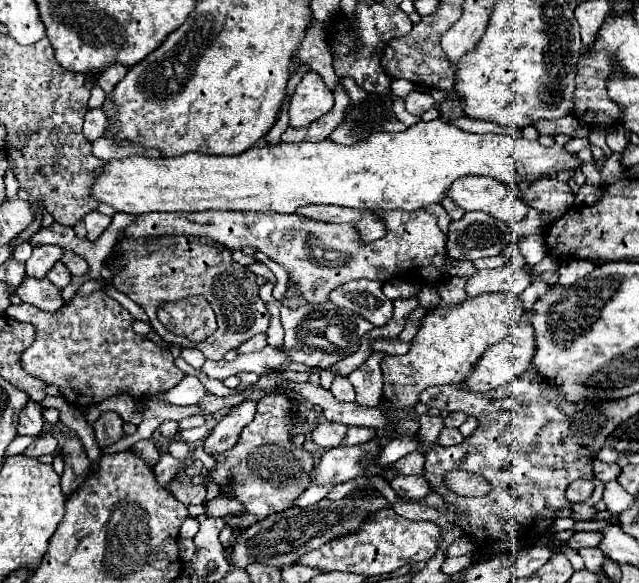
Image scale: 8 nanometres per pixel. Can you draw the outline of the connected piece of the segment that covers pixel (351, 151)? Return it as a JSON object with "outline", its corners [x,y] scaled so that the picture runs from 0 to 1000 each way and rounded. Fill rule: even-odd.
{"outline":[[[692,202],[673,209],[654,209],[632,226],[588,226],[573,240],[538,250],[516,237],[504,244],[460,244],[460,247],[429,247],[429,250],[397,250],[369,268],[326,268],[326,264],[285,264],[275,271],[228,271],[200,268],[191,274],[169,274],[141,326],[141,336],[156,350],[175,353],[182,364],[197,364],[207,370],[225,364],[307,364],[307,360],[397,360],[397,364],[463,364],[463,357],[485,350],[526,350],[560,360],[632,360],[648,364],[670,350],[689,346],[698,322],[717,302],[767,302],[811,322],[817,309],[836,309],[858,292],[905,292],[908,274],[898,264],[879,257],[867,247],[861,254],[842,247],[839,240],[801,237],[792,230],[736,230],[714,220]]]}

